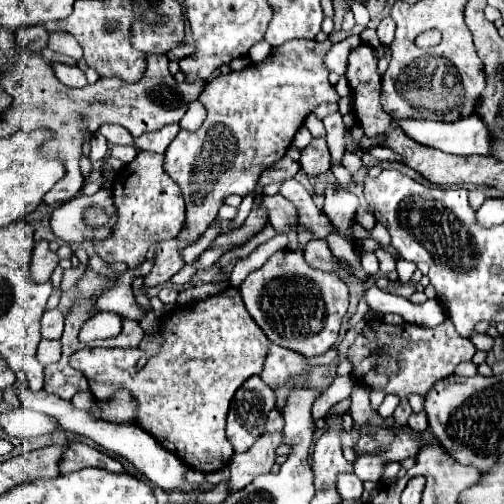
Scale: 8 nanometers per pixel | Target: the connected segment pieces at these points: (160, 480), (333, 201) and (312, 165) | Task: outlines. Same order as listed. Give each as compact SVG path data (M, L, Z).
M22 388L18 390L18 400L22 402L24 408L30 408L30 410L38 410L38 412L44 412L44 414L50 414L50 416L56 416L60 420L60 426L70 430L70 432L76 432L80 436L86 436L90 440L94 440L98 446L106 448L108 452L114 452L118 456L124 456L128 462L132 462L136 466L138 472L142 472L152 484L164 488L164 490L172 490L172 488L178 488L182 482L184 482L184 472L186 472L186 466L180 464L178 456L168 452L162 444L158 444L158 440L154 436L150 436L148 432L144 432L142 428L136 428L136 426L118 426L118 424L108 424L108 422L96 422L92 416L88 416L88 412L84 410L74 410L70 402L54 396L54 394L48 394L44 390L38 390L38 392L32 392L30 388Z
M332 182L324 184L324 198L326 198L324 210L330 216L332 224L342 234L352 236L350 224L352 224L352 218L354 218L354 210L360 206L358 198L352 192L342 190L338 184L332 184Z
M314 138L308 148L302 150L300 164L308 176L316 176L320 172L330 170L330 152L326 148L326 138Z

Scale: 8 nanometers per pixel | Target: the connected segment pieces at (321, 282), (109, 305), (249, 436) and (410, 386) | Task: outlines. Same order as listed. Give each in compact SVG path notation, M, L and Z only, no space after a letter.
M294 250L272 254L260 270L246 276L240 294L250 316L270 342L304 356L320 356L336 344L350 296L346 282L336 272L310 268L304 254Z
M146 260L144 264L140 264L138 268L132 268L132 270L126 270L124 274L120 274L120 278L116 280L116 284L102 294L102 298L98 298L96 306L98 310L112 310L120 316L126 316L126 318L132 318L132 320L140 320L140 316L144 314L136 300L134 300L134 294L132 294L132 282L138 278L138 276L148 276L153 266L153 260Z
M250 376L234 394L226 434L234 452L246 452L262 434L268 412L274 408L276 398L270 386L260 376Z
M446 318L436 328L422 328L416 324L392 326L384 320L366 320L360 328L354 344L348 348L348 360L352 364L352 376L368 388L382 390L384 394L396 394L400 404L396 406L392 418L396 426L408 426L412 408L408 404L410 394L426 394L436 380L454 374L460 362L472 360L476 348L474 344L460 336L450 318Z

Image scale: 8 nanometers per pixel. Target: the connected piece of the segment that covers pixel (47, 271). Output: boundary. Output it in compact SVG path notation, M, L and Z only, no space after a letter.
M46 240L38 242L36 248L34 248L34 256L32 256L30 278L34 282L46 282L52 276L58 262L60 262L60 258L56 256L56 252L50 250L50 244Z

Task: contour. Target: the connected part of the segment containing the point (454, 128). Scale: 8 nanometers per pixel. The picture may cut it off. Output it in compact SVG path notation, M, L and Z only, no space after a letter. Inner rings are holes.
M470 114L466 118L458 118L454 122L438 122L438 120L404 120L404 118L394 118L394 126L400 128L406 136L410 136L414 142L438 148L448 154L458 154L458 156L468 156L468 154L490 154L490 134L486 124L476 114ZM432 142L442 142L442 144L432 144Z

